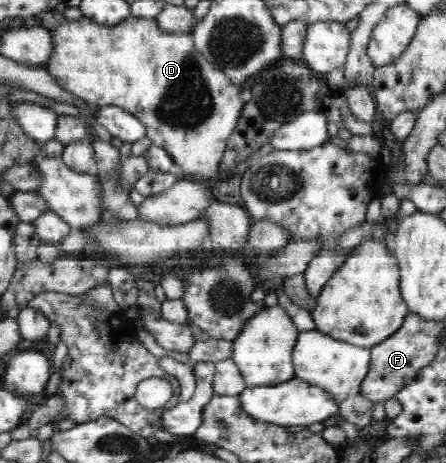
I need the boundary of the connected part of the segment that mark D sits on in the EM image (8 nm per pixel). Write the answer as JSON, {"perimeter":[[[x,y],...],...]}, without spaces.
{"perimeter":[[[85,16],[66,19],[50,33],[55,48],[43,67],[56,77],[61,89],[86,103],[117,106],[140,118],[147,127],[147,139],[170,153],[185,178],[209,181],[218,178],[227,142],[241,117],[239,89],[229,81],[228,74],[201,55],[190,33],[167,33],[160,29],[156,18],[133,16],[114,26],[95,23]]]}

